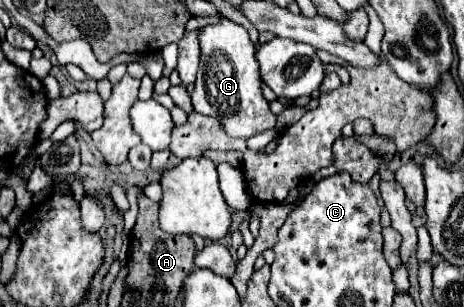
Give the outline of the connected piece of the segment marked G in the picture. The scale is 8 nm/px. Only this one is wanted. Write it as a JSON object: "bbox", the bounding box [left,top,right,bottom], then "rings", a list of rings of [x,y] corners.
{"bbox":[192,20,276,140],"rings":[[[230,20],[210,24],[200,30],[200,70],[192,92],[192,106],[204,116],[222,120],[228,136],[248,140],[264,130],[272,130],[276,114],[270,112],[268,100],[262,94],[262,80],[258,62],[254,58],[256,44],[250,40],[248,30]]]}

